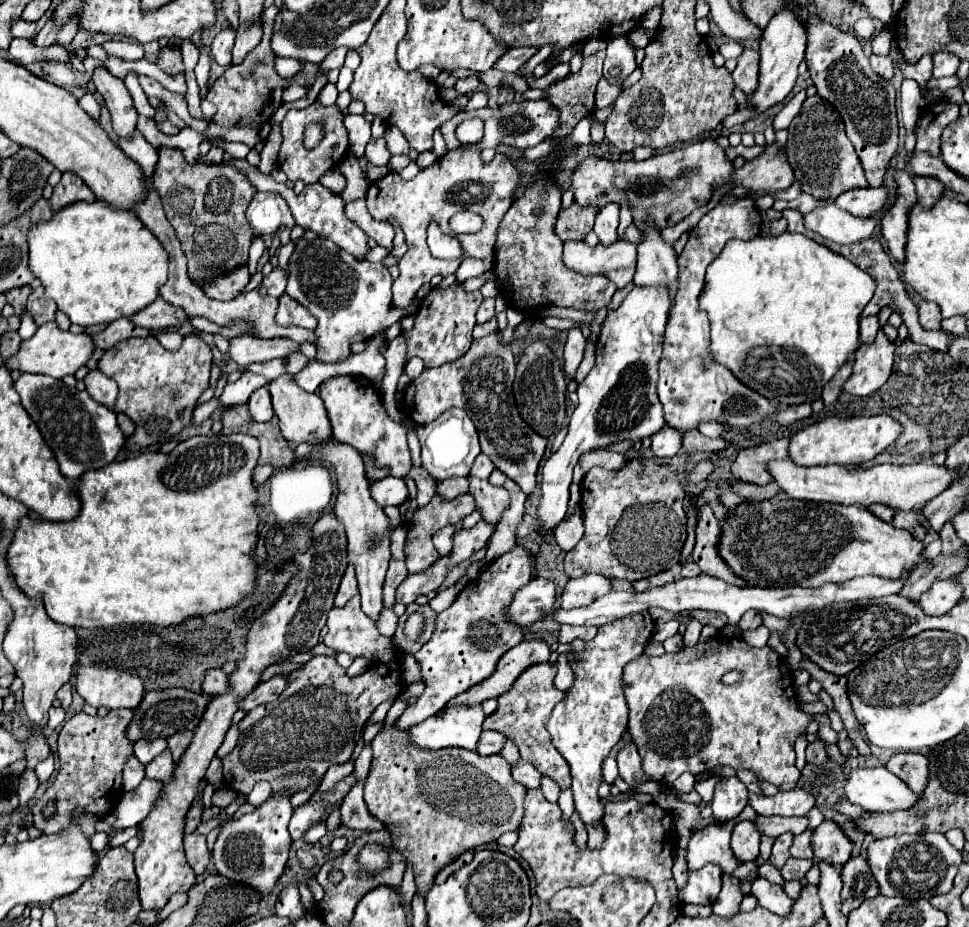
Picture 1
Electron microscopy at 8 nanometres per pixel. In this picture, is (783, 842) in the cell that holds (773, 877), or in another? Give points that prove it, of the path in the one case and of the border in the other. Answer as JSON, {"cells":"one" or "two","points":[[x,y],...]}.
{"cells":"two","points":[[769,861],[771,864],[773,864],[774,867],[776,867],[776,869],[781,870]]}

